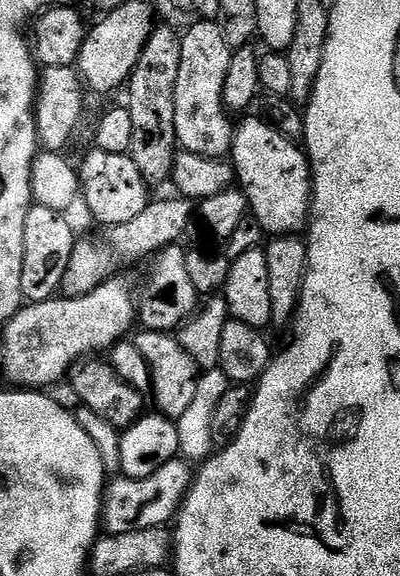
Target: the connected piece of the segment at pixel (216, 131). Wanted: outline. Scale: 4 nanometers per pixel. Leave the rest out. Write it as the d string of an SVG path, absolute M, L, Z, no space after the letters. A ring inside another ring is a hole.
M216 21L193 23L183 31L179 77L175 80L175 137L180 150L212 159L225 159L232 152L235 123L225 109L223 81L233 53L234 48L227 45L227 37L223 37Z

